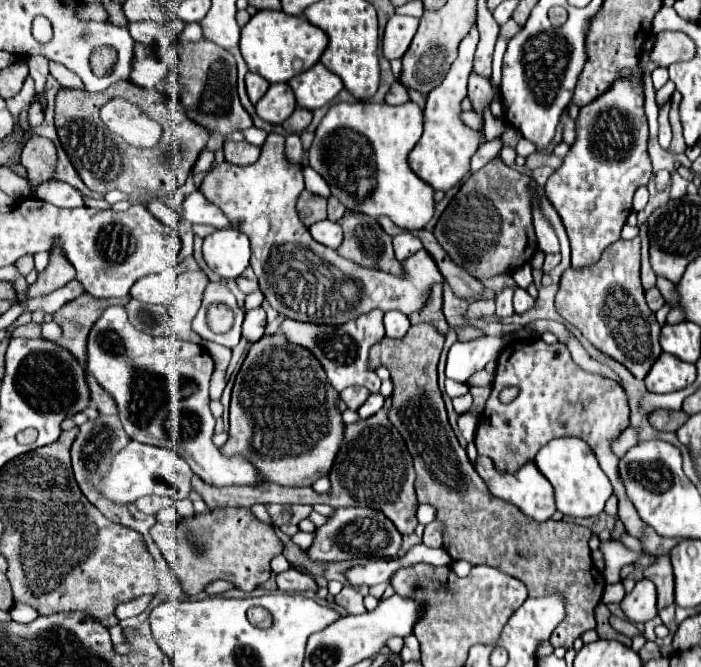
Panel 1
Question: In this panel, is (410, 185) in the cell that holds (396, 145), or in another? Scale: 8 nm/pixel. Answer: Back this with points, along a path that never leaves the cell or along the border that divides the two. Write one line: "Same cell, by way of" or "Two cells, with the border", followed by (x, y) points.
Same cell, by way of (409, 176)

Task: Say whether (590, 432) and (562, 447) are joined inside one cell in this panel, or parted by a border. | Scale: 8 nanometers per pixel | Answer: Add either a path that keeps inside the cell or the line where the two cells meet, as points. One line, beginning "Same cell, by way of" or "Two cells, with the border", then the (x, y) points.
Two cells, with the border (534, 461), (539, 450), (542, 450), (551, 440), (565, 436), (574, 436), (585, 440), (596, 454), (601, 470), (611, 481), (613, 494)

